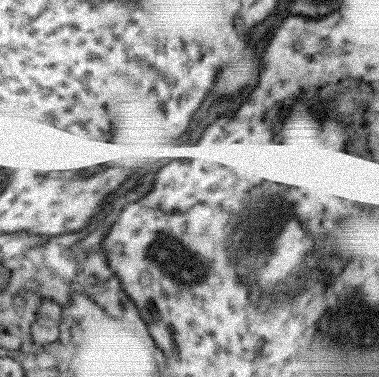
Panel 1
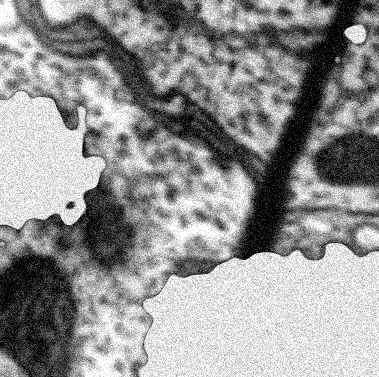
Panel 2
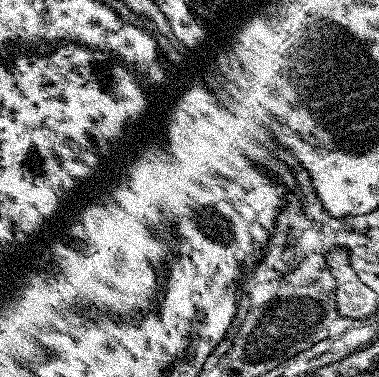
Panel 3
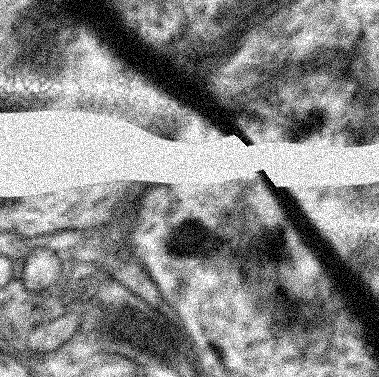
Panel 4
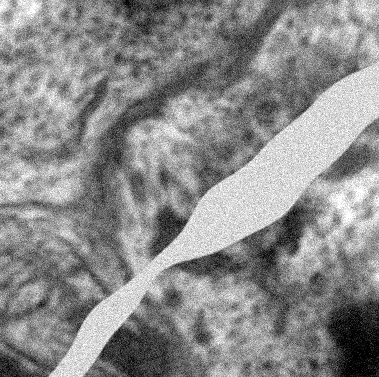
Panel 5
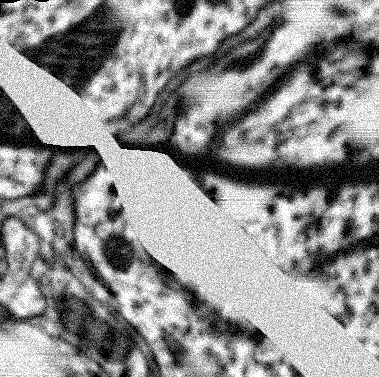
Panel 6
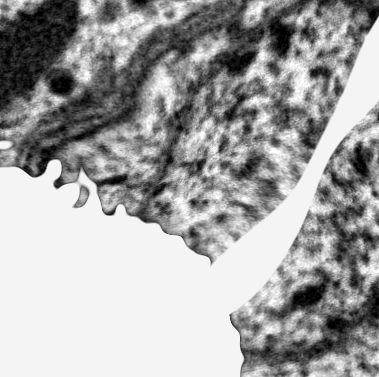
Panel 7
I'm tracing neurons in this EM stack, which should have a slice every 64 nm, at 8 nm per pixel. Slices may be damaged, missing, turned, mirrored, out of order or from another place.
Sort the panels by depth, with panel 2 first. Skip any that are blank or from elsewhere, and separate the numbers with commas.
2, 1, 5, 4, 6, 3, 7

